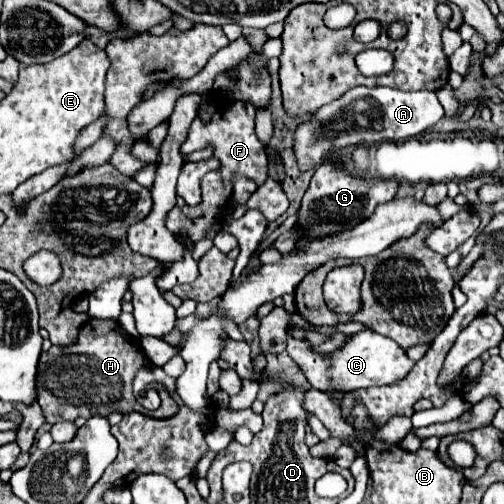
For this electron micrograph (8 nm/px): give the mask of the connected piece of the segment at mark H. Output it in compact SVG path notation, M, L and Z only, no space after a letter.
M89 319L81 325L77 341L67 347L51 347L43 351L37 367L37 401L43 409L47 423L75 421L77 417L103 415L113 411L131 413L139 411L157 419L165 417L165 409L149 411L137 403L131 385L139 369L149 365L137 339L125 333L117 321Z

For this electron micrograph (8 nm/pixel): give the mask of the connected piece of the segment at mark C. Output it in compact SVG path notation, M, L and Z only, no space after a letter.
M303 327L287 329L289 357L301 367L301 371L305 373L311 387L319 389L319 391L345 393L345 391L353 391L353 389L361 389L361 387L389 385L389 383L405 377L405 373L409 373L409 369L415 365L397 343L393 343L389 337L373 333L371 329L353 333L351 337L347 337L347 341L339 349L335 349L331 353L317 351L317 347L321 343L325 343L329 337L331 335L319 333L315 329L303 329Z

